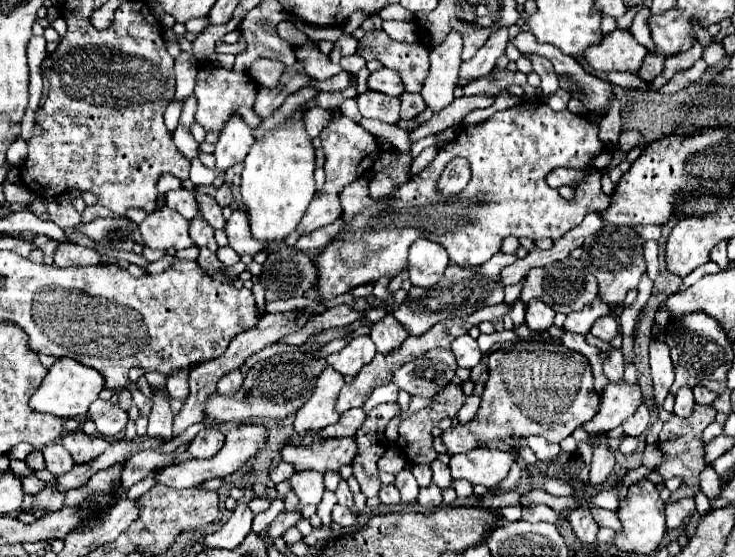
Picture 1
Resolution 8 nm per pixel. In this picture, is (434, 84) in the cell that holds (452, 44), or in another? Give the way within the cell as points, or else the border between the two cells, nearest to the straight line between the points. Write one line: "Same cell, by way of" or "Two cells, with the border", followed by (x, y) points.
Same cell, by way of (449, 65)

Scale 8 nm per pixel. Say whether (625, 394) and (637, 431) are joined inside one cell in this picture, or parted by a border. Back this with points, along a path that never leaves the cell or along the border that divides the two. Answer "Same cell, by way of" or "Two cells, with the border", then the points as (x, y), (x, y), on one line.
Two cells, with the border (621, 426), (623, 421), (631, 417), (637, 410), (637, 407), (643, 403)

